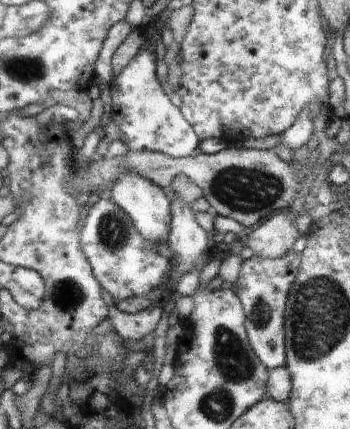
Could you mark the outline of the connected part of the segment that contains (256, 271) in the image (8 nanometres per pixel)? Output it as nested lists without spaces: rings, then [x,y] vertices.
[[[293,250],[280,259],[261,258],[247,255],[242,261],[240,275],[235,283],[236,295],[244,309],[245,327],[249,343],[256,353],[257,360],[268,371],[287,366],[287,334],[284,327],[284,315],[288,302],[288,290],[298,273],[300,265],[299,253]]]

